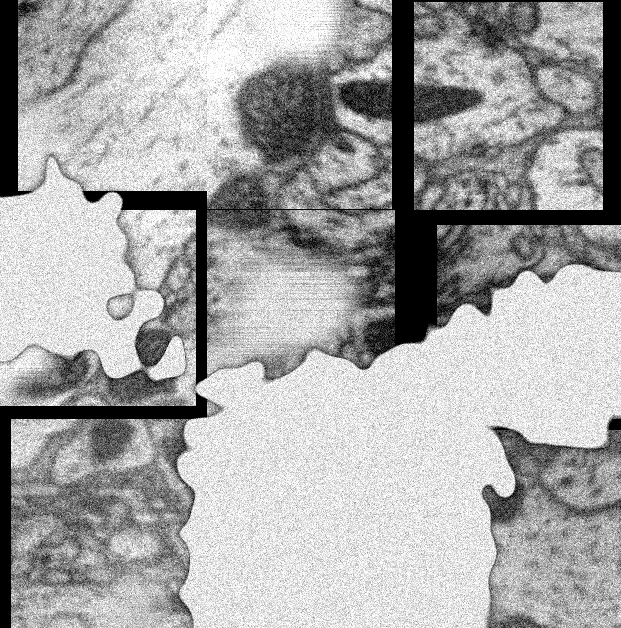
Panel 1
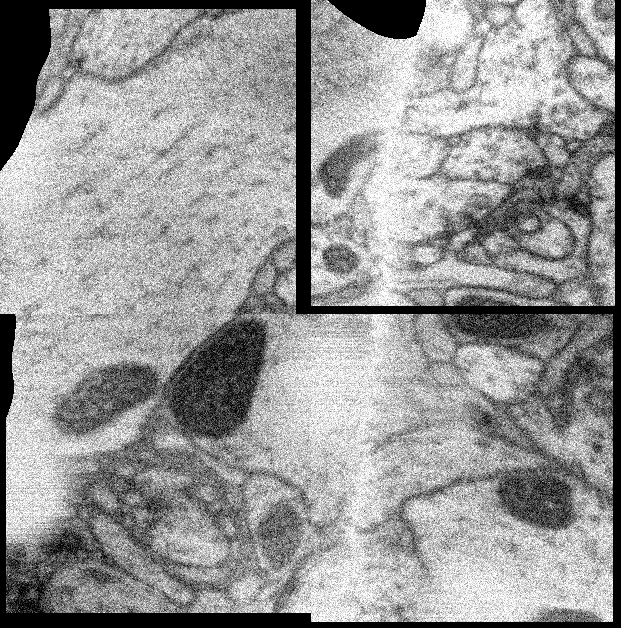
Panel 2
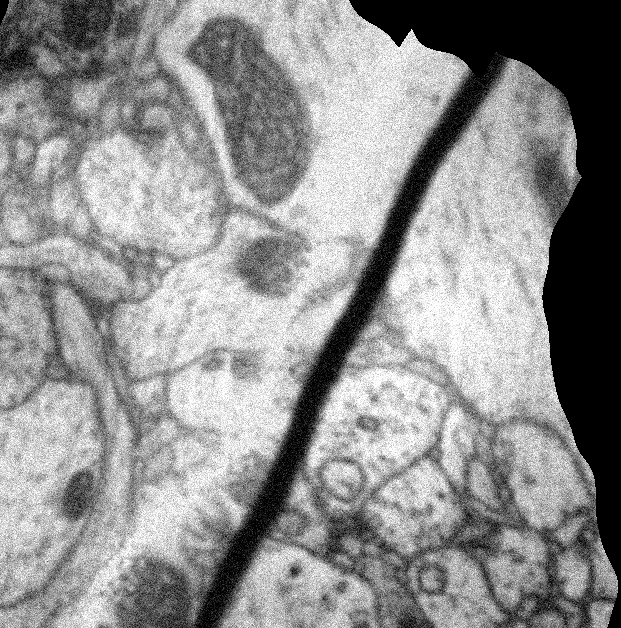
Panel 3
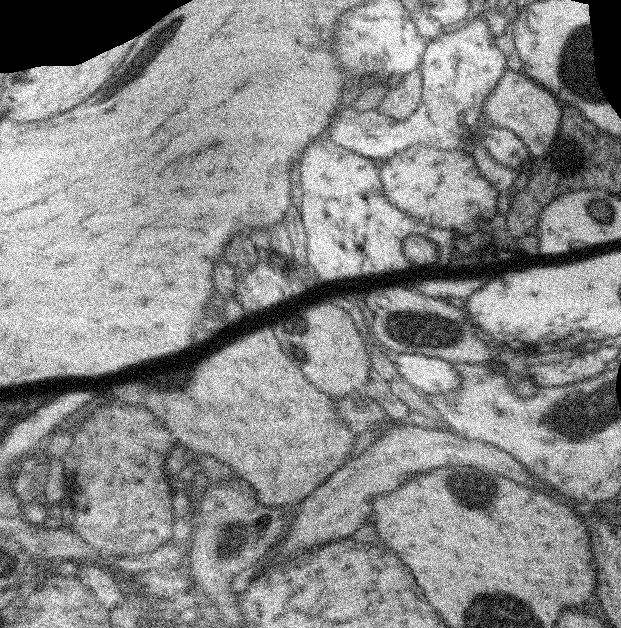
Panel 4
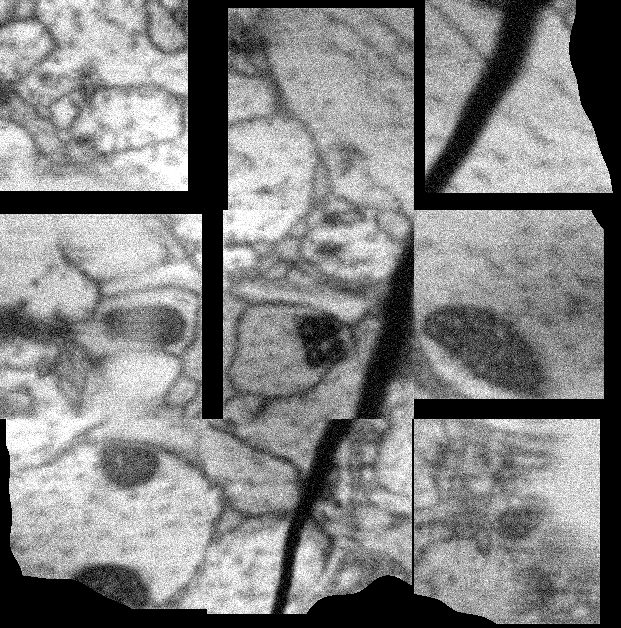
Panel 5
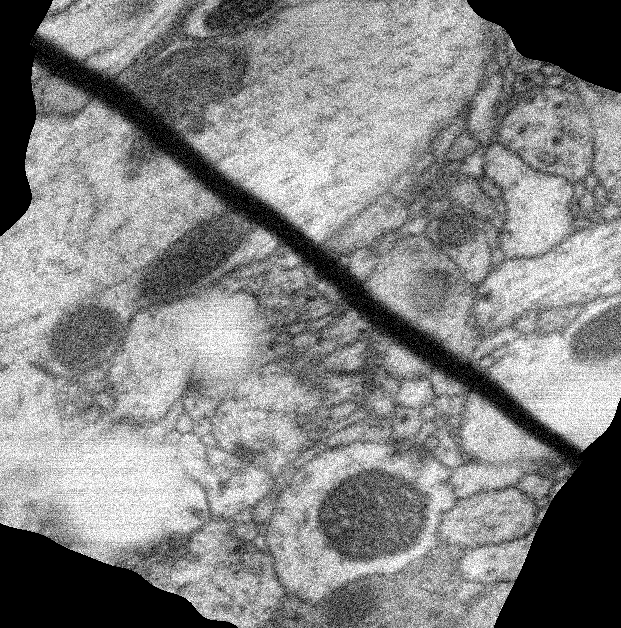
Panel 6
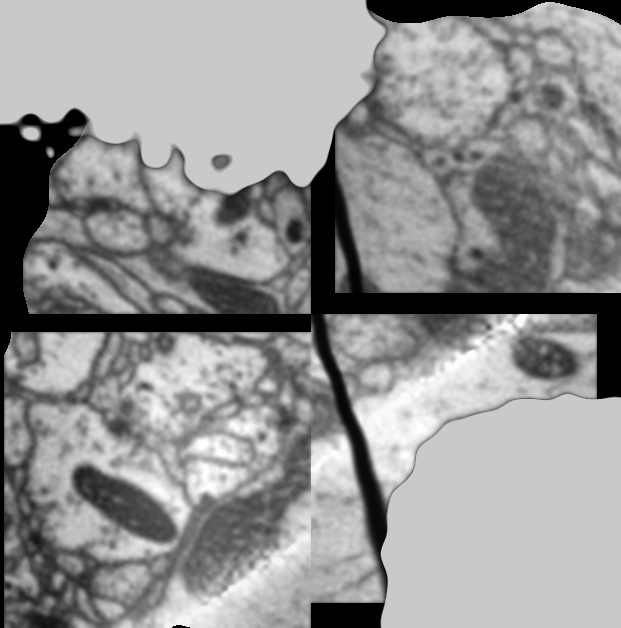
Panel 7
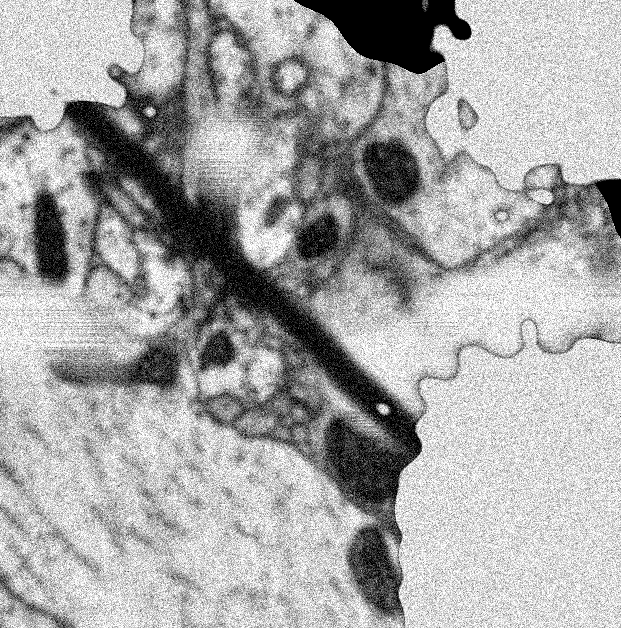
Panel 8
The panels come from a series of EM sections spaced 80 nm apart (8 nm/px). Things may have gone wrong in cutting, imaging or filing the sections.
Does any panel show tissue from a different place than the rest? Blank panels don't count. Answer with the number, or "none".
6

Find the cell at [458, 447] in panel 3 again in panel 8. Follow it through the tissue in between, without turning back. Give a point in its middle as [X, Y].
[33, 196]

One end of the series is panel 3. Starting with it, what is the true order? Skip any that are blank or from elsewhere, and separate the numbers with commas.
3, 4, 5, 2, 8, 1, 7

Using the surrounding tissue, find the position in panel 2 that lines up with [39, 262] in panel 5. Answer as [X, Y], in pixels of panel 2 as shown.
[603, 271]

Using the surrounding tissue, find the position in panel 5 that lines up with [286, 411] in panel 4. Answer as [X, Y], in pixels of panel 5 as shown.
[347, 410]

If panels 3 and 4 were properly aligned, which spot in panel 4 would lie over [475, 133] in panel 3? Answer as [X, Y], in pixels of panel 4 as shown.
[31, 195]

